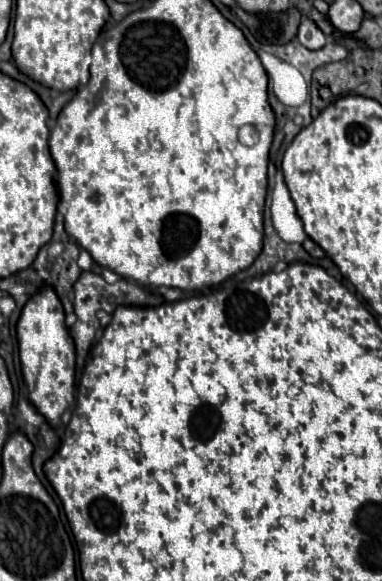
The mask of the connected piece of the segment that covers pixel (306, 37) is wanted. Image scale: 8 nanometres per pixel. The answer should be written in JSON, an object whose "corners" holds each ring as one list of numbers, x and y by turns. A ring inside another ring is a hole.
{"corners":[[305,17,301,19,297,39,301,41,303,47,307,47,311,51,317,51,327,43,327,37,321,33,321,29,317,29,317,25,313,25,313,21,305,21]]}

